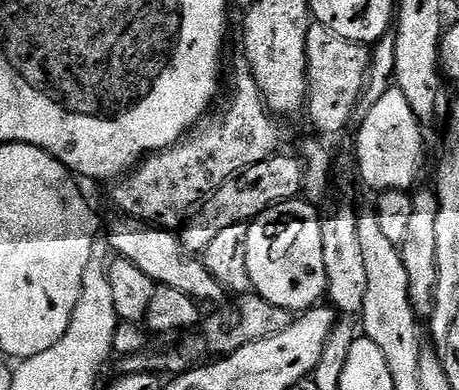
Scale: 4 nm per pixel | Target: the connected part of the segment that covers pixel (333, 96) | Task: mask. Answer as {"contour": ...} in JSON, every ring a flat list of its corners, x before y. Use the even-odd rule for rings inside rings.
{"contour":[[313,21,308,27,306,36,306,56,308,57,308,101,306,103,306,115,312,121,315,133,336,134,351,118,352,113,357,113,360,105,360,97,364,91,364,83,368,81,368,65,371,55,367,45,363,42,346,40,346,36,338,36,338,32,330,32,326,24]]}

